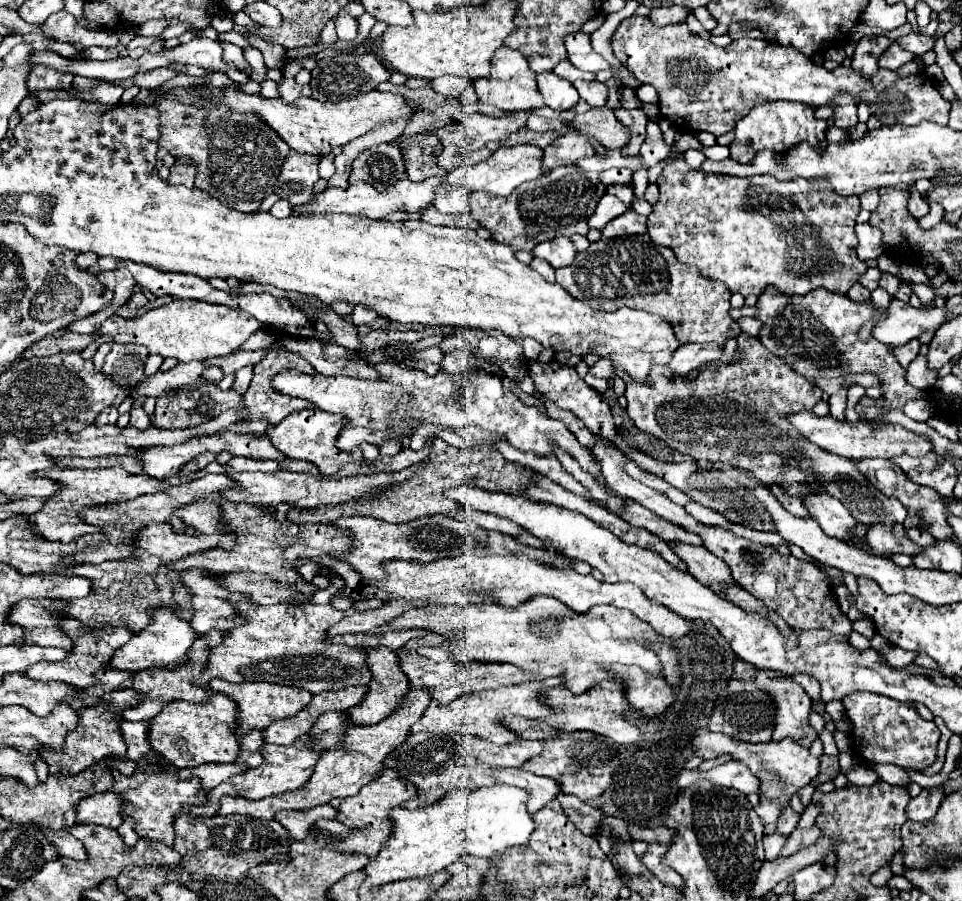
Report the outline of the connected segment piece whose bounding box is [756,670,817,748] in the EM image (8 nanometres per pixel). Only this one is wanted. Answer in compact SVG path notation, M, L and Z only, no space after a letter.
M762 670L756 676L756 684L770 692L778 710L776 710L776 728L772 740L782 740L786 736L794 738L800 745L810 748L817 733L808 722L812 700L790 676L780 672Z

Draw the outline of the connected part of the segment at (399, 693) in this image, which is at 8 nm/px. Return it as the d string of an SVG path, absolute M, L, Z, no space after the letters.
M372 648L366 652L366 660L368 660L368 670L372 672L372 680L368 682L368 692L360 704L356 704L344 712L348 722L354 726L370 726L370 724L376 724L378 720L384 720L388 716L388 712L392 712L396 708L396 704L400 704L410 690L408 678L404 676L404 672L398 666L396 652L392 652L388 648Z

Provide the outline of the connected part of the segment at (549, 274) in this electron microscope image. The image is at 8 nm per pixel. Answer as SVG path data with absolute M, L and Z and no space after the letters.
M534 258L534 260L530 262L530 268L536 270L538 274L542 274L542 278L544 278L546 282L554 282L554 268L552 268L548 262L544 262L544 260L540 260L540 258Z

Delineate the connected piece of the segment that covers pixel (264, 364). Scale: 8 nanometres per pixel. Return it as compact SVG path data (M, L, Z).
M272 348L270 354L258 362L254 366L254 378L250 382L250 388L248 392L242 396L242 404L244 404L244 414L248 420L260 420L260 418L266 418L270 424L278 424L282 422L290 412L296 412L296 410L304 410L304 408L312 408L312 404L300 400L300 398L290 398L290 396L284 396L284 394L278 394L274 388L272 388L272 378L280 372L280 370L290 370L290 368L296 368L300 372L306 372L310 374L314 368L298 354L292 354L292 352L286 352L286 350L280 350L280 348Z

